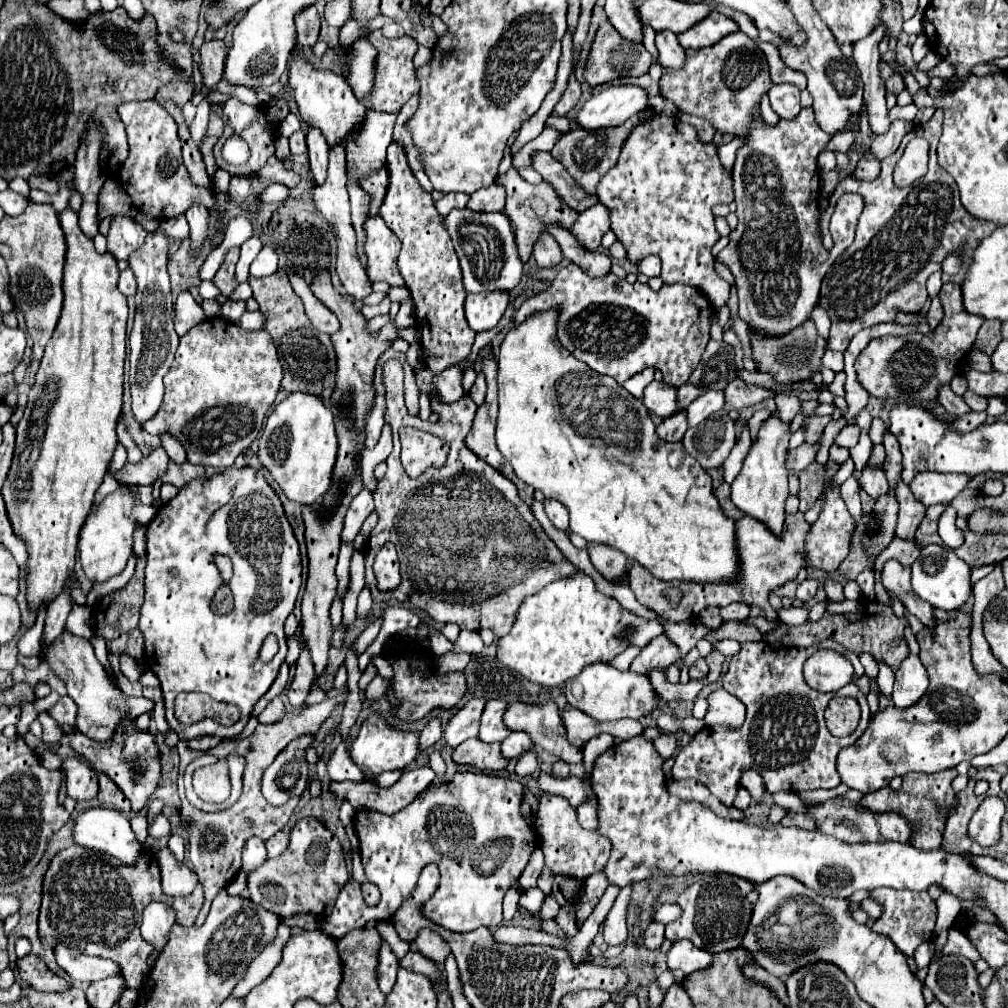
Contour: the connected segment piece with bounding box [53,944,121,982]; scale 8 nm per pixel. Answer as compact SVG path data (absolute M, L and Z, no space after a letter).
M55 944L53 954L55 954L57 964L59 964L73 980L93 982L93 980L103 980L103 978L107 978L107 976L113 976L113 974L119 974L119 972L121 972L121 968L119 968L115 962L81 954L81 952L77 952L77 950L67 948L65 944Z

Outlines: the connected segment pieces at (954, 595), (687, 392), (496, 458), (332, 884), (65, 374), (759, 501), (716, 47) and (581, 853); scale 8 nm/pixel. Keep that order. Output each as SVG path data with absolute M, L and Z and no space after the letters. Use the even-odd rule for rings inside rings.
M937 544L921 548L921 554L911 570L913 570L913 590L919 594L921 600L929 602L933 608L955 612L961 610L961 606L971 596L973 590L971 568L951 548L937 546Z
M709 340L699 366L695 368L687 384L677 388L677 410L675 412L687 410L687 406L695 398L703 396L709 390L723 390L735 376L737 374L735 374L733 348L725 342L721 342L719 348L715 348L715 340Z
M491 352L483 356L483 360L481 360L481 372L485 374L485 380L487 380L487 398L485 398L485 404L479 406L479 410L477 410L477 416L475 416L473 426L471 426L471 432L465 438L465 444L481 460L485 460L495 470L499 470L503 476L507 476L511 482L515 482L515 486L519 488L519 498L525 504L531 504L533 502L533 488L529 484L523 484L523 480L519 480L515 476L511 464L507 464L507 460L503 458L503 454L499 452L499 448L495 444L497 361Z
M301 818L289 834L287 850L247 874L249 898L279 918L291 918L295 914L329 916L341 888L349 880L351 876L339 840L317 818Z
M63 210L59 214L65 238L67 260L63 276L65 302L57 322L57 328L45 348L45 356L39 364L35 384L29 392L25 416L17 424L17 444L13 464L3 484L3 500L7 516L15 534L27 544L27 604L31 612L39 612L41 604L55 600L67 586L71 588L73 604L85 606L87 596L81 590L75 574L75 554L79 530L93 506L95 492L107 474L107 464L117 444L117 416L123 404L124 364L127 357L127 298L117 290L119 268L117 260L107 254L97 254L93 240L89 240L77 224L77 212Z
M769 418L757 436L757 442L751 446L741 474L731 484L731 500L733 504L747 516L763 522L775 536L783 532L785 522L785 500L789 496L787 486L787 470L785 470L785 456L789 446L789 424L781 422L779 418Z
M717 6L717 10L723 12L727 18L735 20L743 32L737 30L731 36L725 36L723 40L719 40L717 44L713 44L709 48L687 50L687 60L685 60L683 68L679 68L675 72L663 68L661 94L667 100L671 100L681 112L711 120L719 132L747 136L747 124L751 124L751 116L761 114L761 110L759 110L761 98L773 84L793 84L799 90L805 90L807 80L801 72L791 70L781 60L781 56L773 44L765 44L759 40L755 24L745 14L735 12L731 8L723 8L723 6ZM767 62L769 62L769 66L767 66ZM769 68L771 68L771 78L769 78Z
M543 792L539 800L539 812L535 826L539 828L539 844L545 854L545 864L553 872L567 872L575 876L577 880L587 880L591 874L605 868L609 860L609 842L597 832L583 830L577 822L575 808L569 804L565 796L555 796L549 792Z

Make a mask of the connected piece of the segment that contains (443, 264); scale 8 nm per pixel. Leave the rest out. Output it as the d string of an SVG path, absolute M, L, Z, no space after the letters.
M391 142L387 148L387 168L389 190L381 204L381 218L403 244L397 260L399 272L413 296L417 308L415 318L423 324L423 360L427 368L437 374L451 364L459 364L471 352L475 332L471 332L463 312L467 292L463 290L459 260L455 256L451 236L447 236L447 228L443 228L443 216L437 212L431 194L425 192L413 176L407 154L399 142Z

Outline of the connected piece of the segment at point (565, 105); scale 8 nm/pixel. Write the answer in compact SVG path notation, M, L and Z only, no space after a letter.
M569 76L569 82L567 82L565 92L563 92L561 100L557 102L557 106L553 108L553 116L565 116L571 108L577 106L579 98L581 98L581 84L577 82L575 76Z

